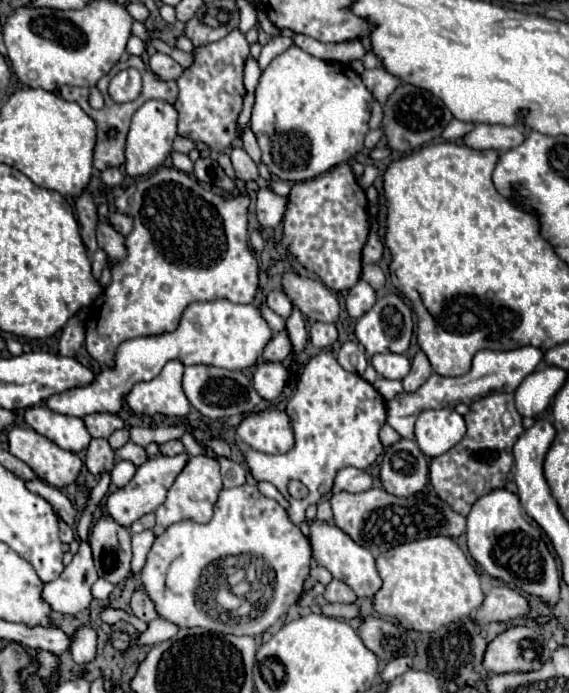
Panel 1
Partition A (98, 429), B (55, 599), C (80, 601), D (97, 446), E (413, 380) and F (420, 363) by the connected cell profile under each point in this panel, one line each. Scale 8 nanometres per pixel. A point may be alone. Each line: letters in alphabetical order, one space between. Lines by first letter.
A
B C
D
E F

